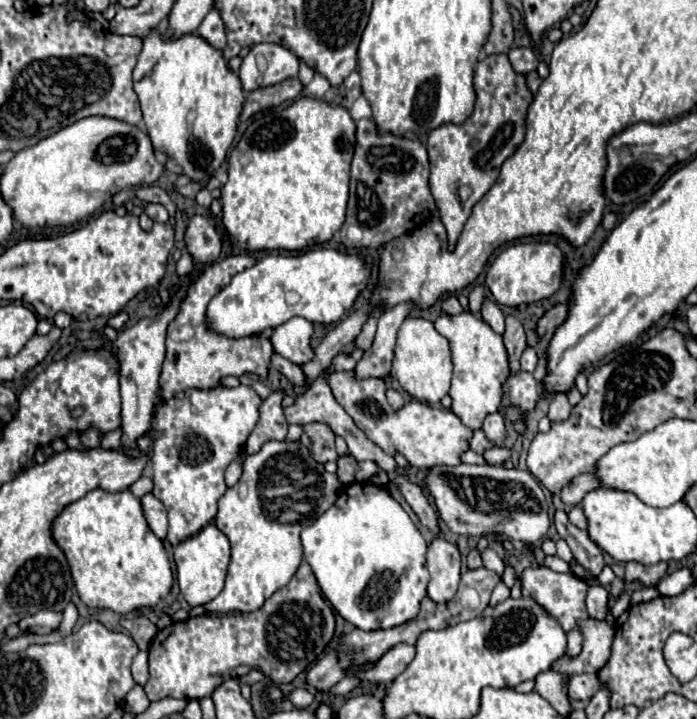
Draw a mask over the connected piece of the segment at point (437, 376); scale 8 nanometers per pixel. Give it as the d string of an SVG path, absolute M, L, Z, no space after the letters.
M420 317L406 319L398 331L398 337L396 337L392 377L414 399L428 403L428 405L438 405L440 399L444 395L448 395L450 379L452 379L452 359L450 359L448 339L442 337L434 329L434 325L426 319L420 319Z

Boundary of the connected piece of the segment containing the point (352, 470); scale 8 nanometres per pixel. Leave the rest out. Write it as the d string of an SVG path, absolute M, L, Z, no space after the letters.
M348 453L348 455L338 457L338 459L336 459L336 465L338 465L338 469L336 469L338 481L340 481L342 485L352 485L352 483L356 481L354 475L356 475L356 471L358 471L358 461Z

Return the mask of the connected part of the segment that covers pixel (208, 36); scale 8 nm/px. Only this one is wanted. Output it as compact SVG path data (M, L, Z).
M212 9L204 21L200 23L200 27L196 29L198 37L204 37L204 41L208 41L214 49L222 49L226 45L226 31L224 31L224 21L220 17L220 13L216 9Z

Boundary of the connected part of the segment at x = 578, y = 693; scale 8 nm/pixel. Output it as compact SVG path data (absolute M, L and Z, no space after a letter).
M582 673L582 675L574 675L568 681L568 697L588 703L592 699L592 695L600 689L600 681L596 673Z

